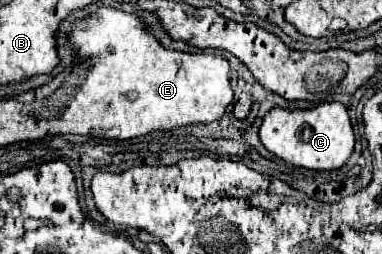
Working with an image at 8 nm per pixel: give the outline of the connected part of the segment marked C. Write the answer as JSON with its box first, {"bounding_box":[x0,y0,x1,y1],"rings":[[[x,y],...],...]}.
{"bounding_box":[259,102,355,170],"rings":[[[323,102],[311,110],[289,110],[273,108],[263,118],[259,128],[259,138],[263,146],[277,158],[301,166],[307,170],[335,170],[341,168],[353,152],[355,136],[353,126],[347,114],[347,108],[341,102]]]}

